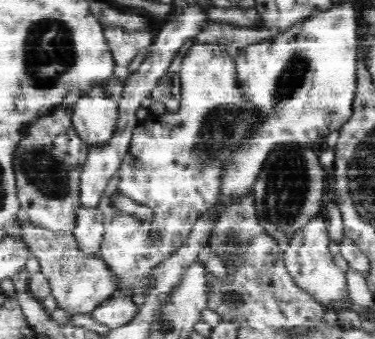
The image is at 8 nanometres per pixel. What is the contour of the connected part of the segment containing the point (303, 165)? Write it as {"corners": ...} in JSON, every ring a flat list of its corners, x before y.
{"corners":[[289,143,275,149,277,153,265,161,265,167,259,173,251,193,255,198,260,226,285,251,290,245,290,239,296,237,297,229,307,225,325,205,326,175,317,153,304,145]]}

